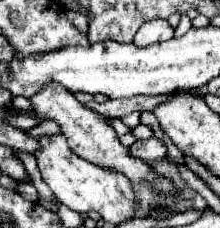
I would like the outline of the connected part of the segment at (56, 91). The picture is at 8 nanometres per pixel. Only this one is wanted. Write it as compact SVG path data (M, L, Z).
M50 84L50 86L42 88L42 90L40 90L36 96L32 96L30 100L32 100L32 106L34 106L34 110L36 110L38 114L42 114L46 120L54 120L54 122L60 124L62 132L64 132L66 138L68 138L70 148L72 148L78 156L82 156L82 158L86 158L86 160L98 164L98 166L120 170L120 172L124 172L132 182L142 182L142 180L146 180L146 182L150 182L150 184L156 186L156 192L166 192L166 194L176 192L176 184L172 184L170 180L166 180L166 178L162 178L162 176L156 176L156 174L148 168L146 162L142 162L142 160L138 160L138 158L134 158L134 156L128 154L128 148L118 140L118 134L116 134L116 130L106 122L106 120L108 120L106 116L96 114L94 110L86 108L84 104L80 104L70 92L66 92L64 86L60 86L60 84Z

